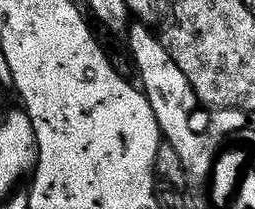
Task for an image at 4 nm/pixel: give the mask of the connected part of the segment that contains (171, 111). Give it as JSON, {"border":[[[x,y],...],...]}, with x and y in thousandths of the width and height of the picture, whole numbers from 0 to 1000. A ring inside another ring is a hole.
{"border":[[[569,105],[510,110],[498,139],[498,177],[506,172],[506,249],[522,263],[522,306],[537,321],[537,364],[545,416],[565,440],[576,488],[592,507],[592,545],[608,545],[608,584],[624,603],[643,684],[682,708],[686,737],[702,737],[702,761],[718,775],[718,813],[741,804],[745,818],[796,828],[816,799],[820,732],[827,703],[827,660],[788,665],[788,651],[757,651],[757,632],[741,632],[737,574],[729,560],[745,526],[776,512],[780,483],[773,459],[749,431],[749,392],[733,392],[718,335],[702,335],[702,316],[686,316],[686,278],[671,278],[659,225],[584,139],[588,120]]]}

